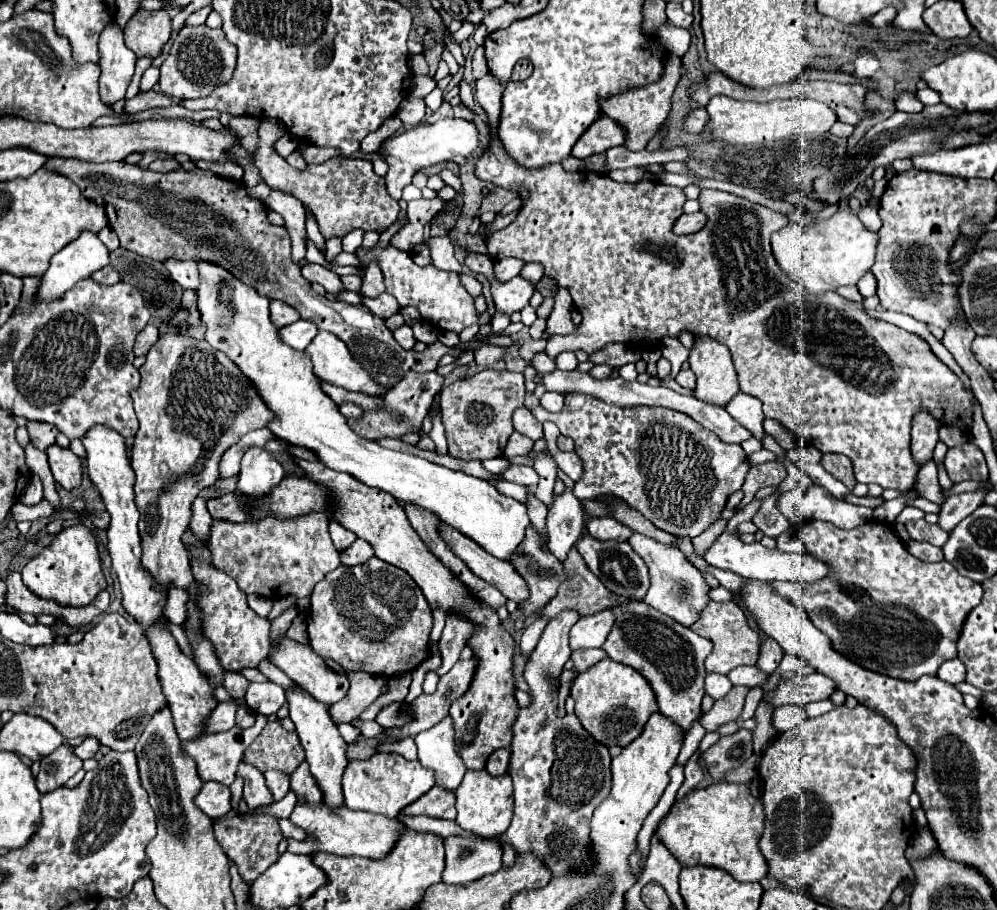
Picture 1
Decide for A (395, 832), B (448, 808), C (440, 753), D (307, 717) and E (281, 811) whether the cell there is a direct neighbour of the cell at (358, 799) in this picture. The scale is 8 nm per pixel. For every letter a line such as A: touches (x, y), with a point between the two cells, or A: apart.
A: touches (369, 811)
B: touches (417, 799)
C: touches (428, 769)
D: touches (341, 783)
E: apart

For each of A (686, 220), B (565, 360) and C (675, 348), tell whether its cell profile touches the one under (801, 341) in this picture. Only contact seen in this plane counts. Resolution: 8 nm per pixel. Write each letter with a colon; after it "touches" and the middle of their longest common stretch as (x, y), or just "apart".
A: touches (689, 233)
B: touches (563, 351)
C: touches (667, 335)

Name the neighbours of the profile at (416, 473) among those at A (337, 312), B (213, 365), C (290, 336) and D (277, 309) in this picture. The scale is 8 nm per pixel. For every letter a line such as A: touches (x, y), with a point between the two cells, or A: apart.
A: touches (235, 276)
B: touches (245, 378)
C: touches (286, 343)
D: touches (269, 315)

